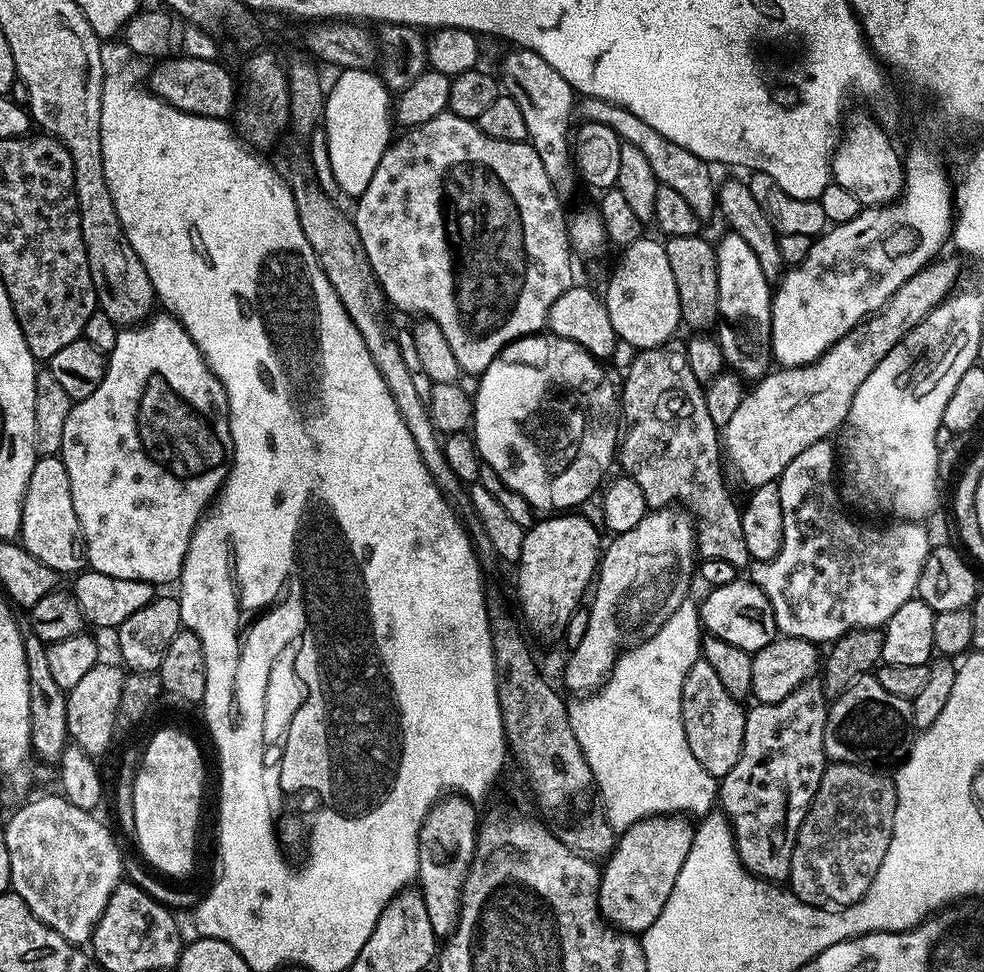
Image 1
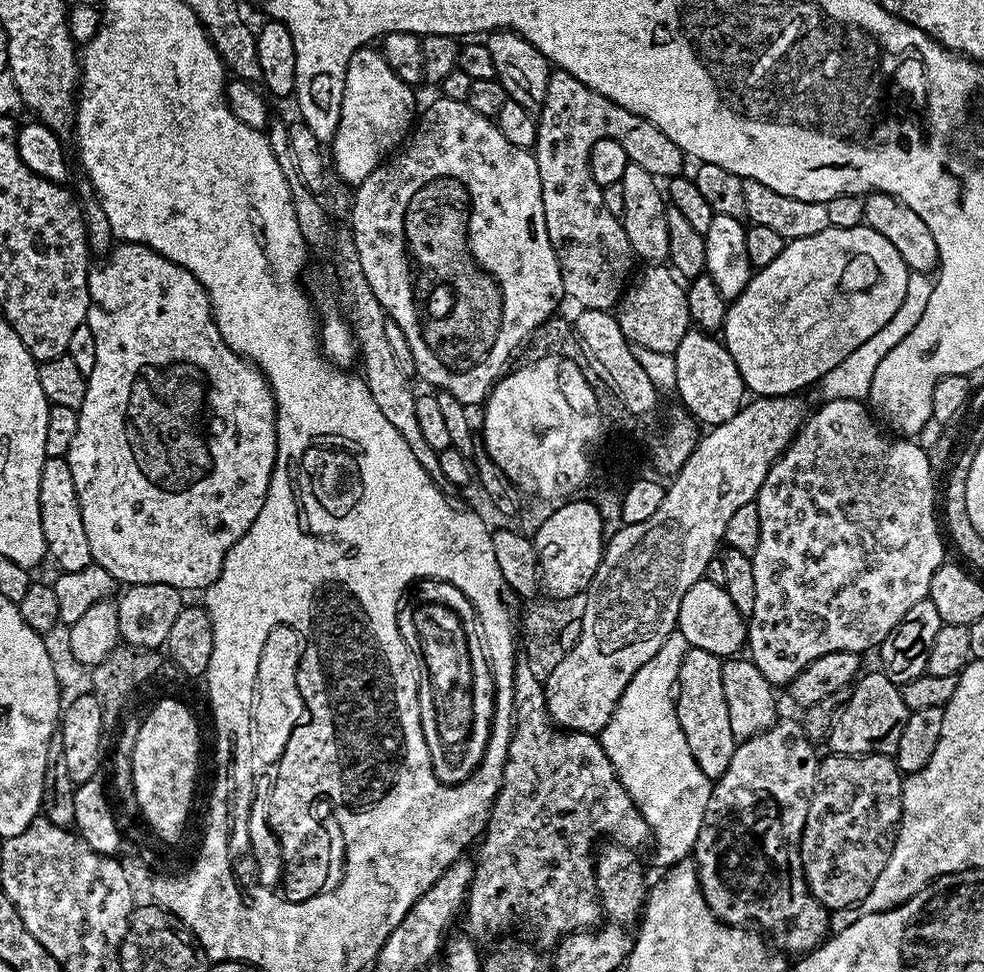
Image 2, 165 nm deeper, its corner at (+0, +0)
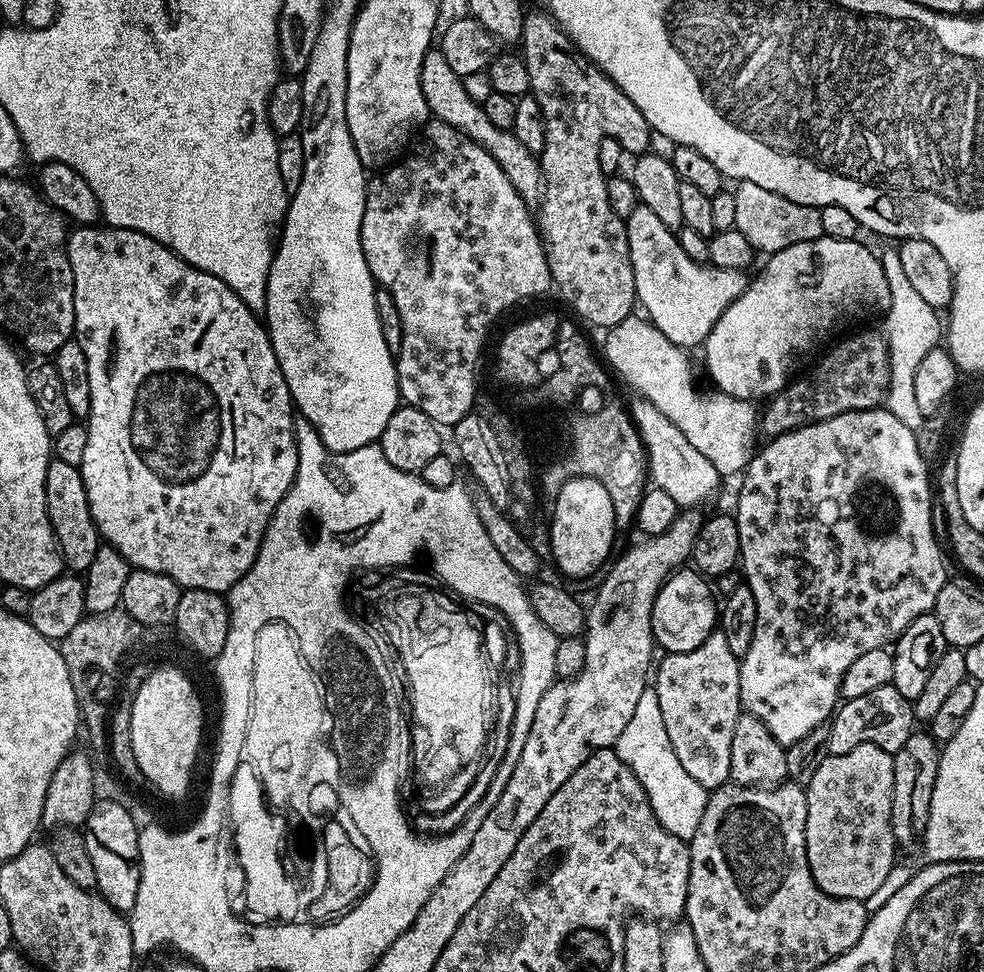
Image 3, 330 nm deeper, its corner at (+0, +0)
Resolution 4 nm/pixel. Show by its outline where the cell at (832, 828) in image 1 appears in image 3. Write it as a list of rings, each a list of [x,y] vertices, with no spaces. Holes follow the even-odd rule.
[[[873,744],[854,746],[846,754],[828,755],[807,784],[806,858],[816,885],[839,900],[868,901],[870,894],[886,882],[886,874],[898,863],[898,845],[890,826],[890,802],[894,802],[892,753]]]

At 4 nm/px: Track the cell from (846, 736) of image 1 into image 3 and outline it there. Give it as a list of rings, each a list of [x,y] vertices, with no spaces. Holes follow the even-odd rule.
[[[891,683],[878,686],[878,690],[870,690],[870,694],[862,694],[862,698],[844,700],[828,724],[831,755],[846,754],[854,750],[854,746],[863,744],[873,744],[891,753],[902,750],[902,742],[906,742],[914,730],[912,706],[913,701],[902,698]]]

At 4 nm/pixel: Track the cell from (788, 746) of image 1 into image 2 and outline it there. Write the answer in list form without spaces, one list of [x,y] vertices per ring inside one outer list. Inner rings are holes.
[[[777,719],[775,724],[770,725],[765,732],[759,732],[757,736],[750,736],[747,740],[741,740],[736,745],[734,754],[730,758],[730,766],[712,785],[710,802],[706,814],[702,818],[702,830],[696,839],[694,849],[694,863],[698,869],[700,888],[704,891],[704,897],[708,908],[725,924],[733,926],[752,925],[759,926],[765,933],[773,932],[776,940],[781,944],[779,947],[785,953],[796,952],[795,954],[807,954],[817,946],[824,944],[830,932],[830,912],[824,905],[818,903],[808,889],[808,883],[804,877],[804,867],[800,857],[800,839],[806,826],[806,816],[810,810],[810,802],[816,785],[816,769],[818,767],[818,755],[816,756],[817,745],[808,739],[804,732],[804,725],[799,719],[784,720]]]

